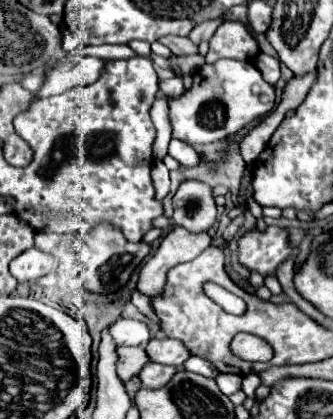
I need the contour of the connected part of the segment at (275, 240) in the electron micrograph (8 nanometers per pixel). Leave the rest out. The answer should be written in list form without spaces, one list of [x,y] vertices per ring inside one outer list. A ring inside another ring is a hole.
[[[268,226],[266,232],[252,230],[240,240],[240,262],[262,276],[274,274],[276,266],[290,254],[296,256],[298,250],[288,246],[288,234],[284,228]]]

